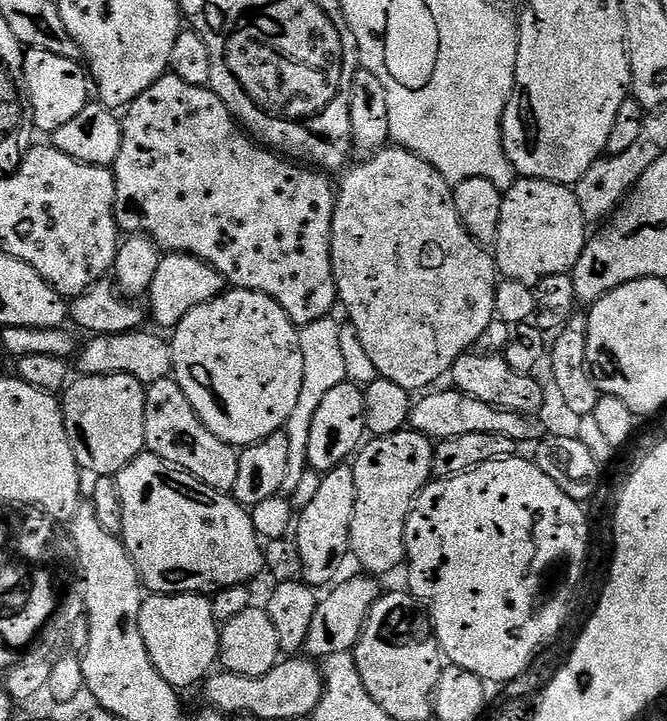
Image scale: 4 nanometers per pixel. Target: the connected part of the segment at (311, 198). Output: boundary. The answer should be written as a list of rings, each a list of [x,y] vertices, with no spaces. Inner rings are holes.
[[[165,74],[150,90],[146,90],[133,104],[127,105],[120,125],[122,130],[122,146],[118,150],[118,158],[114,165],[117,185],[137,188],[144,196],[160,196],[164,204],[156,204],[153,208],[124,208],[117,207],[116,225],[124,234],[143,234],[149,236],[165,253],[185,252],[218,270],[222,278],[232,288],[245,288],[266,294],[286,310],[293,324],[303,326],[310,322],[318,322],[329,315],[332,307],[337,307],[336,283],[332,269],[332,219],[336,205],[337,189],[327,180],[325,173],[320,170],[309,170],[288,158],[281,158],[275,151],[261,146],[238,123],[232,111],[216,97],[211,87],[190,86],[190,82],[182,82],[182,78]]]

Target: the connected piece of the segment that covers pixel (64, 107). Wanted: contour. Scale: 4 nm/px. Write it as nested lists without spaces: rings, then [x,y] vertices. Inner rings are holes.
[[[29,48],[24,53],[26,94],[32,107],[32,123],[37,133],[51,134],[58,126],[66,126],[90,102],[90,76],[80,60],[50,54],[50,50]]]

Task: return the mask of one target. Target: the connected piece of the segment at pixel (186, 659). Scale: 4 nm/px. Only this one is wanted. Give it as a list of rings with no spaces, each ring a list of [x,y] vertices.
[[[149,595],[140,607],[138,626],[142,630],[142,642],[146,642],[150,662],[154,662],[158,674],[166,678],[171,688],[185,690],[196,683],[197,687],[217,667],[220,628],[212,613],[212,601],[207,595]]]

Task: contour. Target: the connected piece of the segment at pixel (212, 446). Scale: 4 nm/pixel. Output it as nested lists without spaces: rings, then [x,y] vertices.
[[[175,379],[159,380],[147,385],[146,438],[144,447],[149,453],[162,458],[174,468],[189,472],[206,486],[219,492],[231,493],[234,482],[238,482],[240,452],[233,445],[222,442],[198,418],[194,406],[186,398]]]

